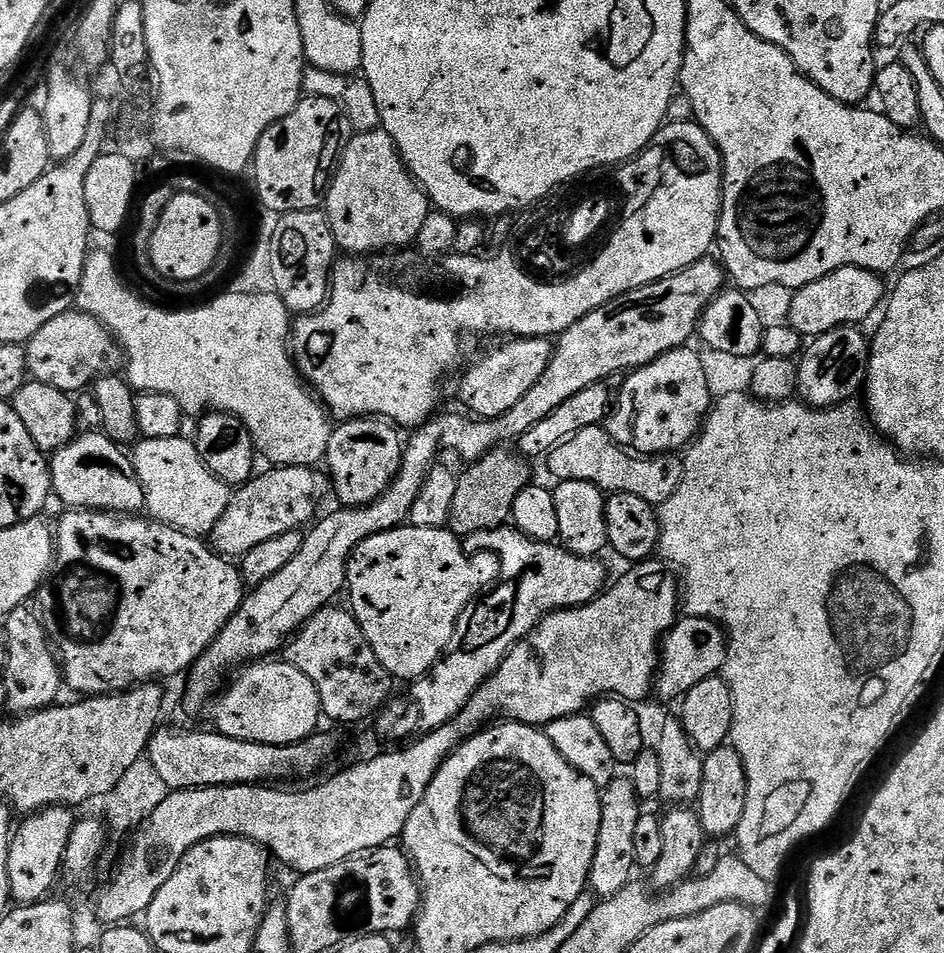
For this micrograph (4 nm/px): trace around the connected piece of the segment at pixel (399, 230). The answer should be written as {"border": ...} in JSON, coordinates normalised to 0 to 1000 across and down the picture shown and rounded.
{"border":[[[406,136],[397,139],[378,139],[365,150],[364,158],[360,161],[360,166],[356,174],[355,182],[352,187],[352,192],[347,195],[347,205],[343,208],[342,221],[347,228],[347,236],[356,251],[357,261],[361,265],[373,264],[369,267],[381,267],[377,264],[403,264],[408,262],[428,262],[440,253],[442,246],[447,241],[447,233],[451,233],[456,221],[456,211],[453,206],[449,203],[449,198],[442,193],[441,188],[436,186],[435,180],[432,179],[428,172],[428,167],[424,164],[424,158],[419,156],[419,150],[413,145],[413,141]]]}

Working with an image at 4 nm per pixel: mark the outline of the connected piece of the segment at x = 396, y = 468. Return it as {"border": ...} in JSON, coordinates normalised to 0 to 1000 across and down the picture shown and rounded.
{"border":[[[383,437],[375,441],[363,442],[353,452],[347,465],[345,480],[346,494],[350,496],[350,512],[356,515],[361,530],[379,533],[382,529],[394,529],[415,509],[415,504],[424,495],[424,484],[428,481],[429,463],[424,463],[425,450],[410,439],[401,437]]]}

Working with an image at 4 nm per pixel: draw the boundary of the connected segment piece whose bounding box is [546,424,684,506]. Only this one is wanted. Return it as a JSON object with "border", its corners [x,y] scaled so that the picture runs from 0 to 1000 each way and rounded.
{"border":[[[635,445],[612,451],[612,455],[596,462],[586,474],[581,475],[578,486],[590,505],[625,506],[642,518],[673,518],[692,531],[714,523],[714,514],[722,510],[725,501],[724,477],[714,474],[700,474],[698,478],[671,476],[646,456],[643,448]]]}

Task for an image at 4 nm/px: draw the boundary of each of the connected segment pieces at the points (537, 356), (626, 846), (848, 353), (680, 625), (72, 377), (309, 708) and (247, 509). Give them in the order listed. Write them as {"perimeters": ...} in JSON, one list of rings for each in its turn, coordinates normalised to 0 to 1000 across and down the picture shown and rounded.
{"perimeters":[[[[561,353],[558,355],[542,355],[531,365],[508,374],[496,387],[490,387],[492,396],[487,399],[487,420],[497,428],[495,431],[501,438],[514,441],[525,441],[540,426],[549,426],[557,413],[578,392],[578,384],[583,384],[585,367],[587,364],[584,356],[574,353]]],[[[654,816],[636,832],[638,867],[633,875],[633,888],[627,906],[625,932],[632,941],[643,942],[655,938],[671,922],[669,911],[675,910],[672,900],[672,870],[680,851],[680,841],[674,834],[668,817]]],[[[907,342],[885,344],[863,354],[860,361],[851,366],[845,378],[847,387],[846,414],[851,423],[862,428],[882,428],[886,424],[901,421],[912,414],[915,400],[919,397],[921,354],[911,349]]],[[[738,646],[717,650],[699,681],[699,699],[693,719],[697,730],[699,726],[698,733],[703,737],[719,736],[732,722],[739,720],[739,716],[748,716],[748,711],[766,706],[770,689],[771,668],[760,652]]],[[[73,325],[61,329],[61,334],[53,334],[28,364],[33,398],[73,413],[88,412],[107,395],[126,391],[132,381],[131,370],[113,342],[94,327],[84,325]]],[[[284,690],[260,700],[254,707],[228,731],[229,740],[225,743],[228,767],[274,781],[315,781],[340,763],[337,720],[320,703],[300,692]]],[[[288,489],[283,493],[285,495],[276,494],[268,498],[267,503],[246,516],[239,539],[235,539],[222,559],[228,578],[238,584],[256,586],[262,579],[269,577],[269,573],[286,569],[286,565],[294,565],[294,560],[319,557],[323,552],[329,551],[340,536],[339,524],[343,520],[343,512],[345,516],[345,499],[342,494],[335,495],[339,493],[334,490],[300,489]]]]}

